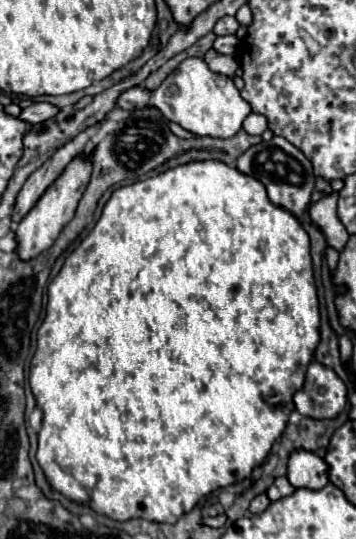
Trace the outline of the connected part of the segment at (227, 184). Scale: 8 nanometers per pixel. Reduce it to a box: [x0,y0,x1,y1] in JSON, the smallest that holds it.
[29,161,319,523]

